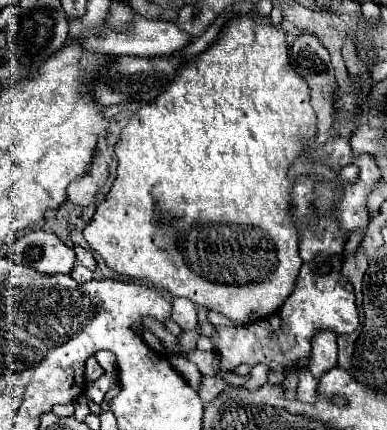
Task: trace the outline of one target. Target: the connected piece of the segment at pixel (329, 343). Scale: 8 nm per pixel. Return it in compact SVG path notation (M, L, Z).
M319 331L313 337L313 355L307 371L319 381L321 375L337 365L337 335L333 331Z

